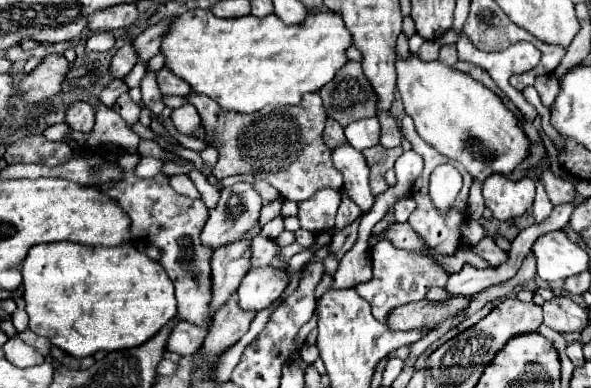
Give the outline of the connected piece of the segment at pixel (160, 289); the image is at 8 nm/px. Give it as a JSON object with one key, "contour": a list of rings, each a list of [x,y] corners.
{"contour":[[[60,241],[60,243],[40,243],[40,245],[34,245],[26,259],[20,263],[22,267],[22,277],[24,277],[24,301],[26,301],[26,313],[30,317],[30,329],[36,333],[36,335],[44,335],[48,337],[52,345],[60,347],[62,351],[70,353],[72,357],[88,357],[96,351],[114,351],[114,349],[130,349],[130,347],[138,347],[140,343],[148,341],[150,337],[154,337],[158,333],[158,329],[162,325],[166,325],[174,315],[176,315],[176,299],[174,299],[174,285],[172,285],[172,279],[166,275],[164,267],[158,263],[158,261],[152,261],[146,253],[138,251],[134,245],[130,243],[124,243],[124,245],[118,245],[118,247],[84,247],[84,245],[76,245],[76,243],[70,243],[70,241]]]}

